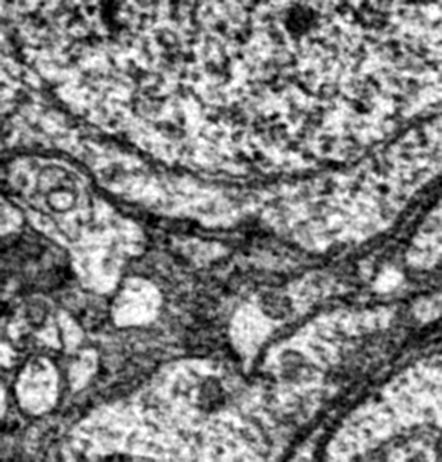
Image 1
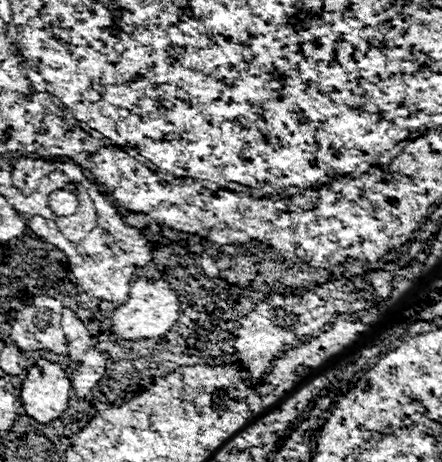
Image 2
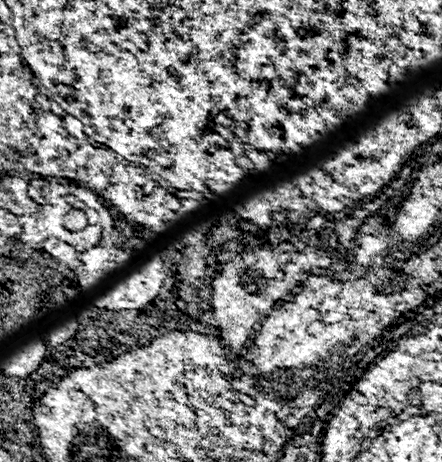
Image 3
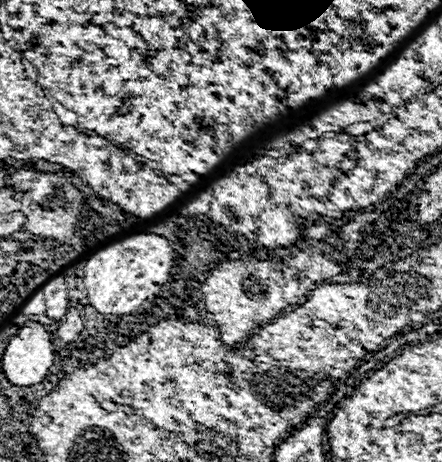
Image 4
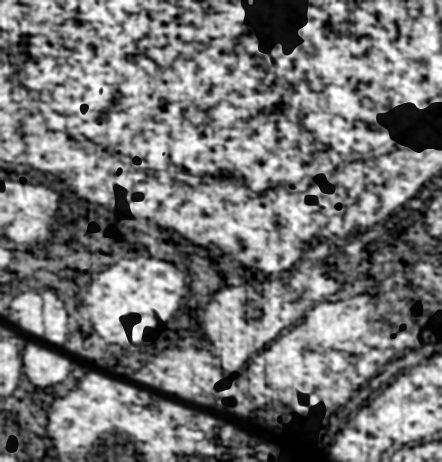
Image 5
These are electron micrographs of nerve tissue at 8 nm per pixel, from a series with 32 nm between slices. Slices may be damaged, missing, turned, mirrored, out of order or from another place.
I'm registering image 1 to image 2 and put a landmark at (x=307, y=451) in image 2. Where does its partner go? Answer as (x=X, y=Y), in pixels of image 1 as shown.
(x=314, y=460)

